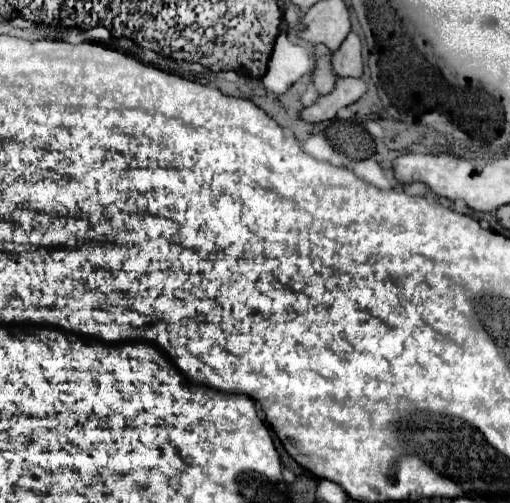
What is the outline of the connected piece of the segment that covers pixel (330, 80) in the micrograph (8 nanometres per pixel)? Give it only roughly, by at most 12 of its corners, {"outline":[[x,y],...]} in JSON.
{"outline":[[317,44],[313,84],[329,94],[337,84],[333,52]]}

